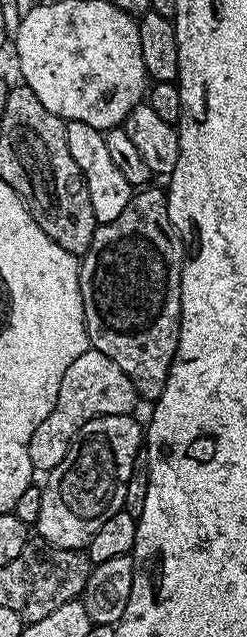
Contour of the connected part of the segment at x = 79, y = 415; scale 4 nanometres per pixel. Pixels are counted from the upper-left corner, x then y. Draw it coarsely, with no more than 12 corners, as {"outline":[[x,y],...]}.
{"outline":[[93,350],[64,370],[28,458],[48,474],[89,420],[129,416],[133,380]]}

